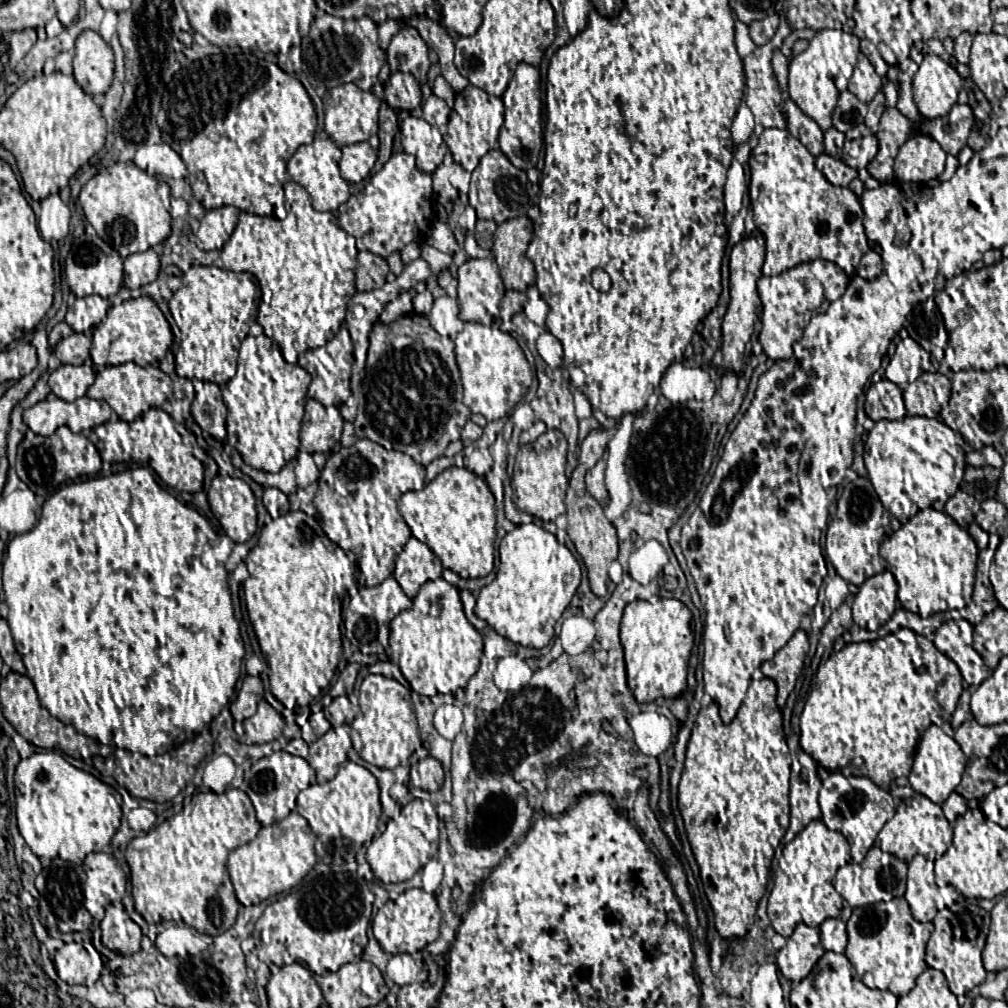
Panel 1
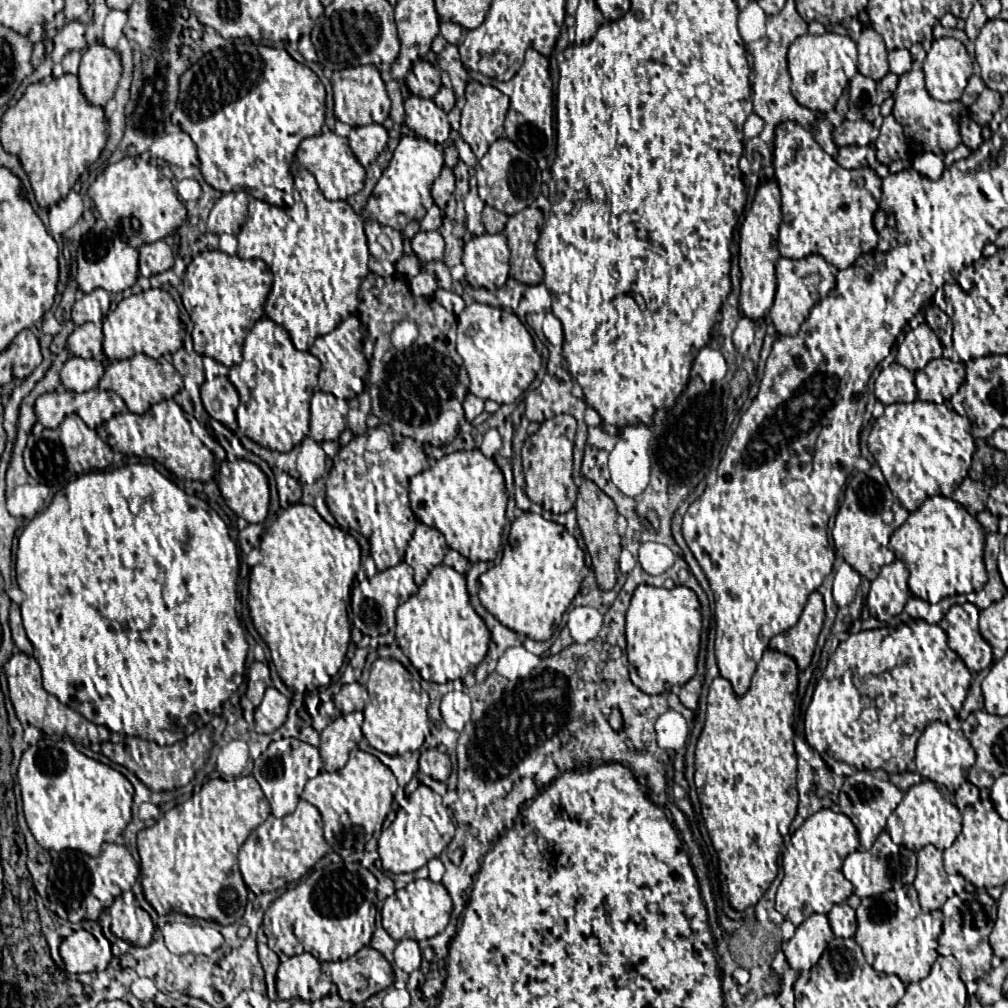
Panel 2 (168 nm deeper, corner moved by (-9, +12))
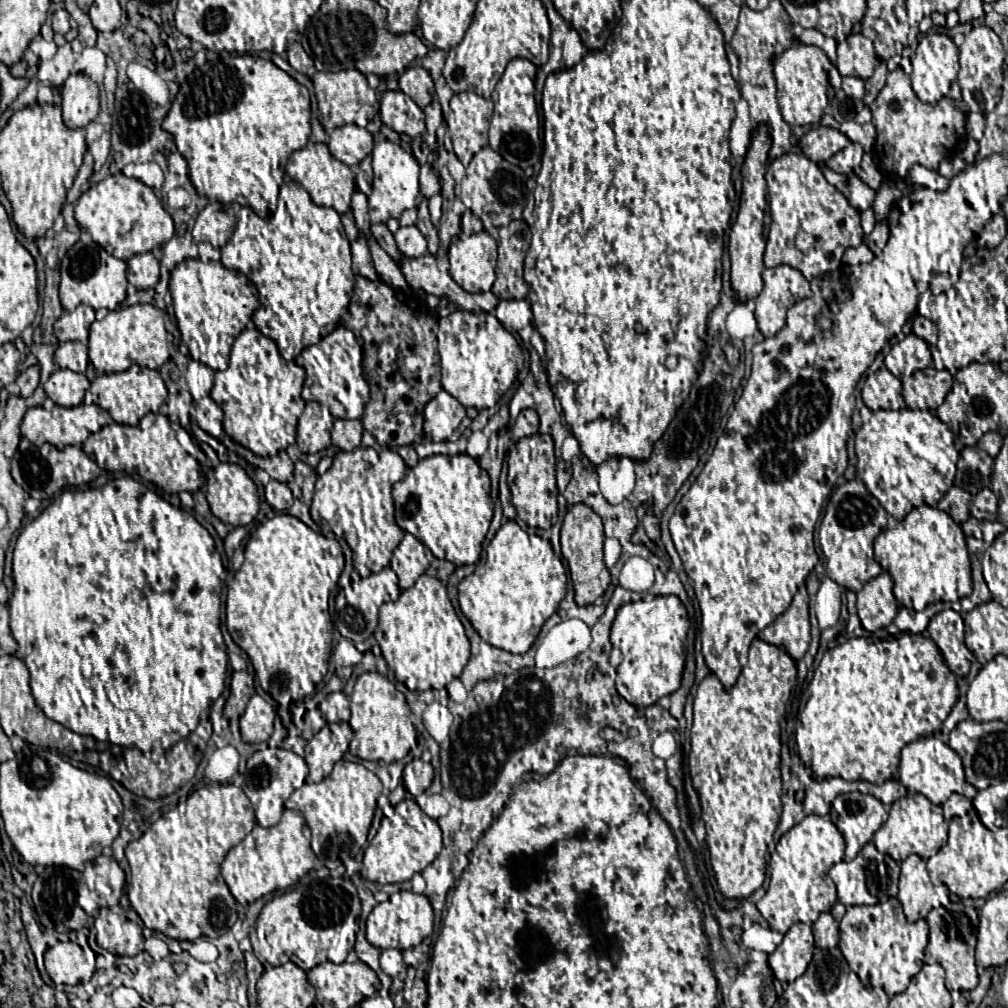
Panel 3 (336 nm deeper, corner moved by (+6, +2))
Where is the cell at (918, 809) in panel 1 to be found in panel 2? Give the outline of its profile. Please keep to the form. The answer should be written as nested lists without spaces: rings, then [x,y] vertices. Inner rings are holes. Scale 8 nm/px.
[[[922,779],[918,785],[904,793],[904,799],[896,811],[888,817],[886,831],[896,845],[904,845],[912,851],[920,851],[924,845],[932,843],[936,849],[948,849],[962,831],[962,814],[958,811],[952,795],[934,781]]]

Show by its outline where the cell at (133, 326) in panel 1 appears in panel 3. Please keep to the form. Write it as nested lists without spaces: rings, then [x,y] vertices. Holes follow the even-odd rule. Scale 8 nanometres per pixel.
[[[147,303],[109,311],[89,329],[88,356],[93,367],[99,373],[119,373],[131,365],[159,369],[175,350],[173,336],[165,328],[165,316],[165,311]]]

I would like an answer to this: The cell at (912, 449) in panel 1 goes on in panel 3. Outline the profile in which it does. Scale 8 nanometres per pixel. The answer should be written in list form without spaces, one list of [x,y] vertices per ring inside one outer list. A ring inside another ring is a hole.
[[[873,411],[871,419],[863,423],[855,437],[855,453],[857,453],[857,475],[869,489],[869,493],[885,507],[885,511],[901,521],[911,509],[919,505],[935,507],[939,499],[949,491],[955,477],[955,463],[957,463],[957,449],[953,441],[953,433],[949,425],[945,425],[937,415],[931,411]]]

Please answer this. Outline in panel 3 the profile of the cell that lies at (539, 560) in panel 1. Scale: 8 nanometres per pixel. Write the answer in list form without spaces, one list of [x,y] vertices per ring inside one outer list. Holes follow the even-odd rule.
[[[505,521],[487,547],[485,565],[461,579],[457,589],[461,611],[483,641],[509,653],[527,653],[543,623],[559,609],[567,589],[567,573],[549,541],[541,539],[533,545],[515,521]]]

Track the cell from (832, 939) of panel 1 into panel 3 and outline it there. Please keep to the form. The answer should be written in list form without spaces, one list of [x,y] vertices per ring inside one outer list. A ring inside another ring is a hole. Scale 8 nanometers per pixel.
[[[821,913],[819,919],[813,923],[813,937],[817,947],[831,949],[839,943],[839,923],[833,919],[831,913]]]

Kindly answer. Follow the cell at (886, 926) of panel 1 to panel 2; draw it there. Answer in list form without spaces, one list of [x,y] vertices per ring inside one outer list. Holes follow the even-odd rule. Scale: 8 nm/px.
[[[912,884],[903,885],[895,893],[890,890],[884,895],[878,895],[878,897],[862,899],[860,907],[856,909],[856,920],[857,929],[854,939],[862,947],[868,965],[872,965],[876,971],[894,973],[894,975],[900,977],[900,981],[904,985],[916,983],[916,981],[924,979],[930,973],[930,967],[938,957],[936,947],[938,947],[938,935],[942,931],[942,911],[934,910],[930,911],[930,913],[924,913],[920,909],[918,894]]]

